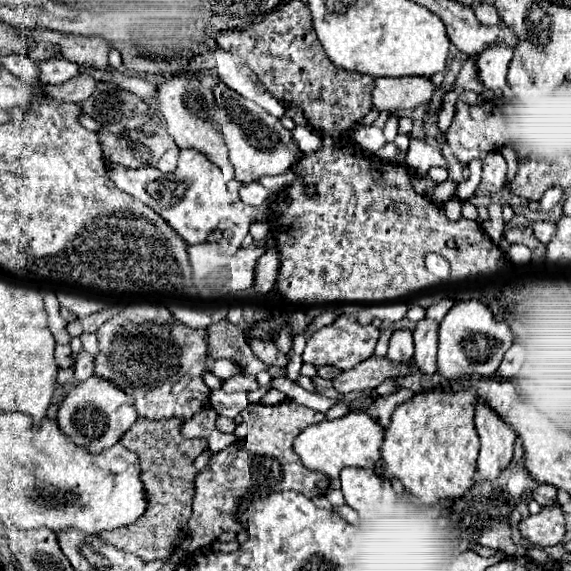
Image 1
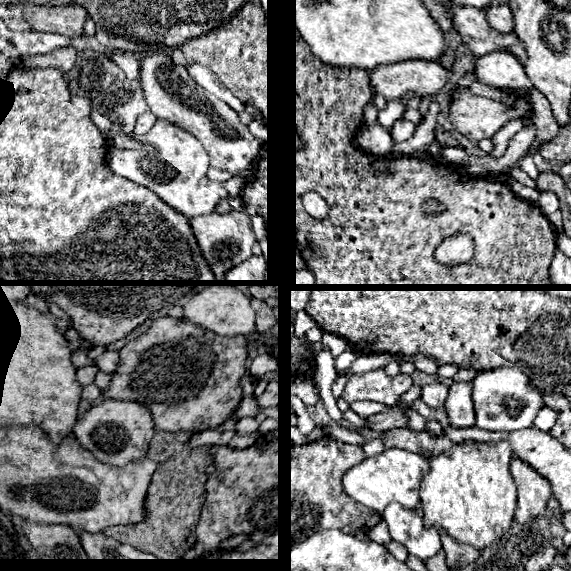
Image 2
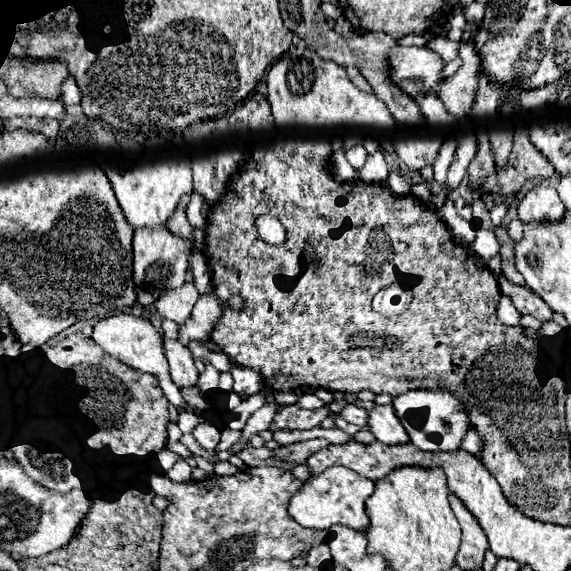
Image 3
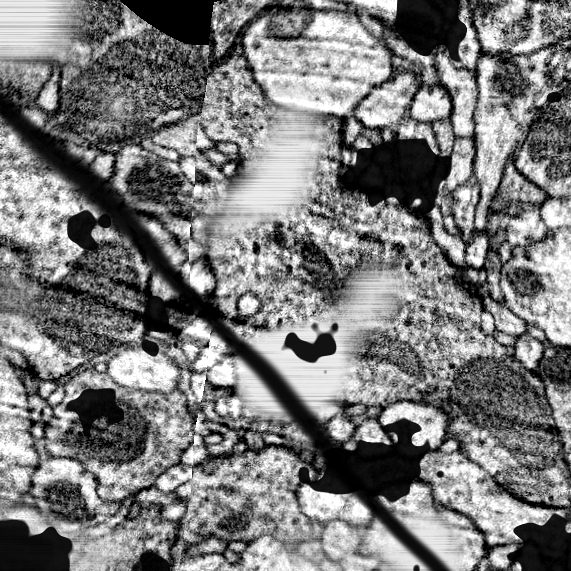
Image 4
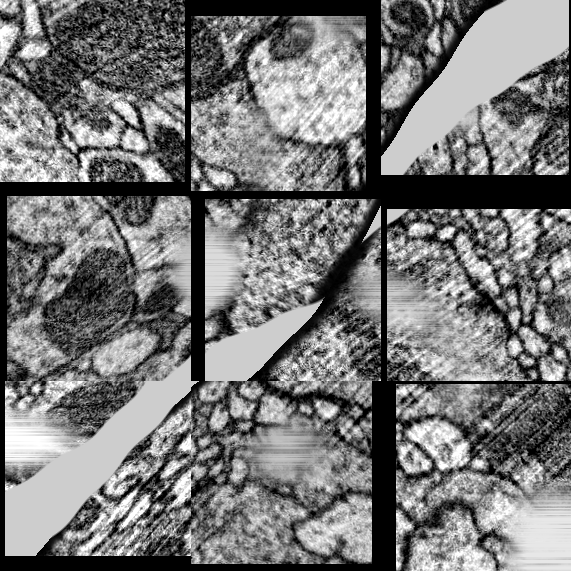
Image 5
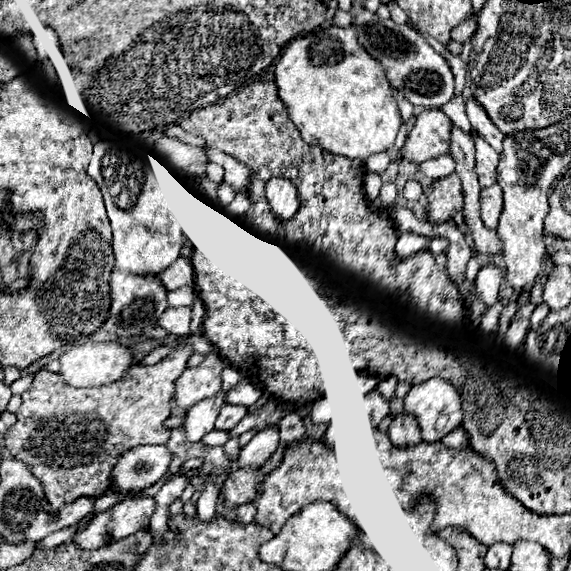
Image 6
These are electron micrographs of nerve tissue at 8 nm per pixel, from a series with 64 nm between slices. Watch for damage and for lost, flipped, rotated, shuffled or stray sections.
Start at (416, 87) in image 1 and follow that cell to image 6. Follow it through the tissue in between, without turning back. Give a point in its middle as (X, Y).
(432, 136)

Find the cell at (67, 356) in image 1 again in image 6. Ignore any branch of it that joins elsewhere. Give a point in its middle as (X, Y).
(1, 394)

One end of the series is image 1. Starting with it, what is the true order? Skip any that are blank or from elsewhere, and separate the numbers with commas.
1, 2, 3, 4, 5, 6

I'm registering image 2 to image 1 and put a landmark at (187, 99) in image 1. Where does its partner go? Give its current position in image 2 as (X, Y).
(156, 68)

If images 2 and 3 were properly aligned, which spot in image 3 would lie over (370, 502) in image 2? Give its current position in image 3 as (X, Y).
(309, 524)

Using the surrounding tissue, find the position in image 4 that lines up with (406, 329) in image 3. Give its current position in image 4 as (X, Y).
(402, 335)

